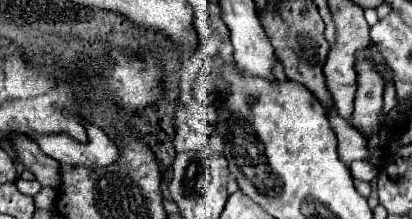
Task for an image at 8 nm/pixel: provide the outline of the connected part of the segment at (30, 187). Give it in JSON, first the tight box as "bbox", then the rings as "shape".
{"bbox":[16,180,42,196],"shape":[[[16,180],[16,186],[18,186],[18,190],[20,190],[22,194],[26,194],[26,196],[36,196],[36,194],[42,190],[40,182],[36,182],[36,180],[32,180],[32,182],[26,182],[26,180]]]}

